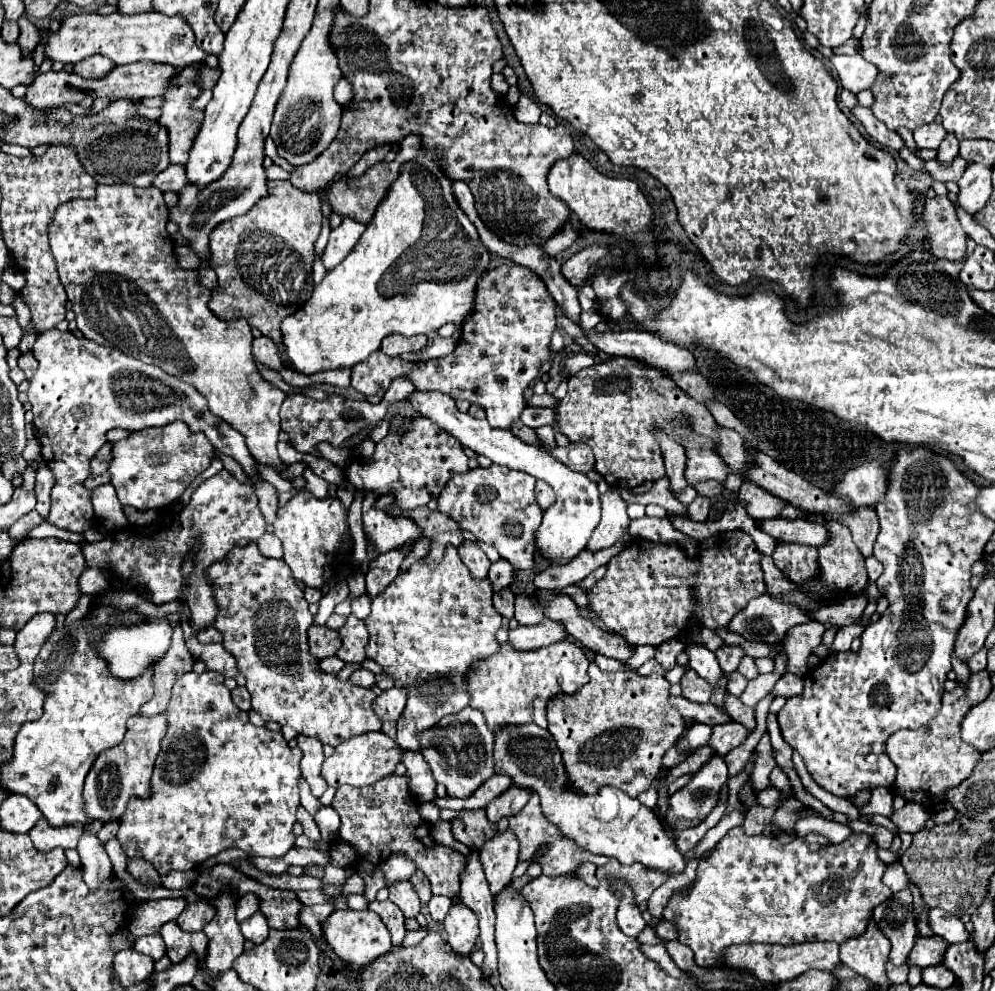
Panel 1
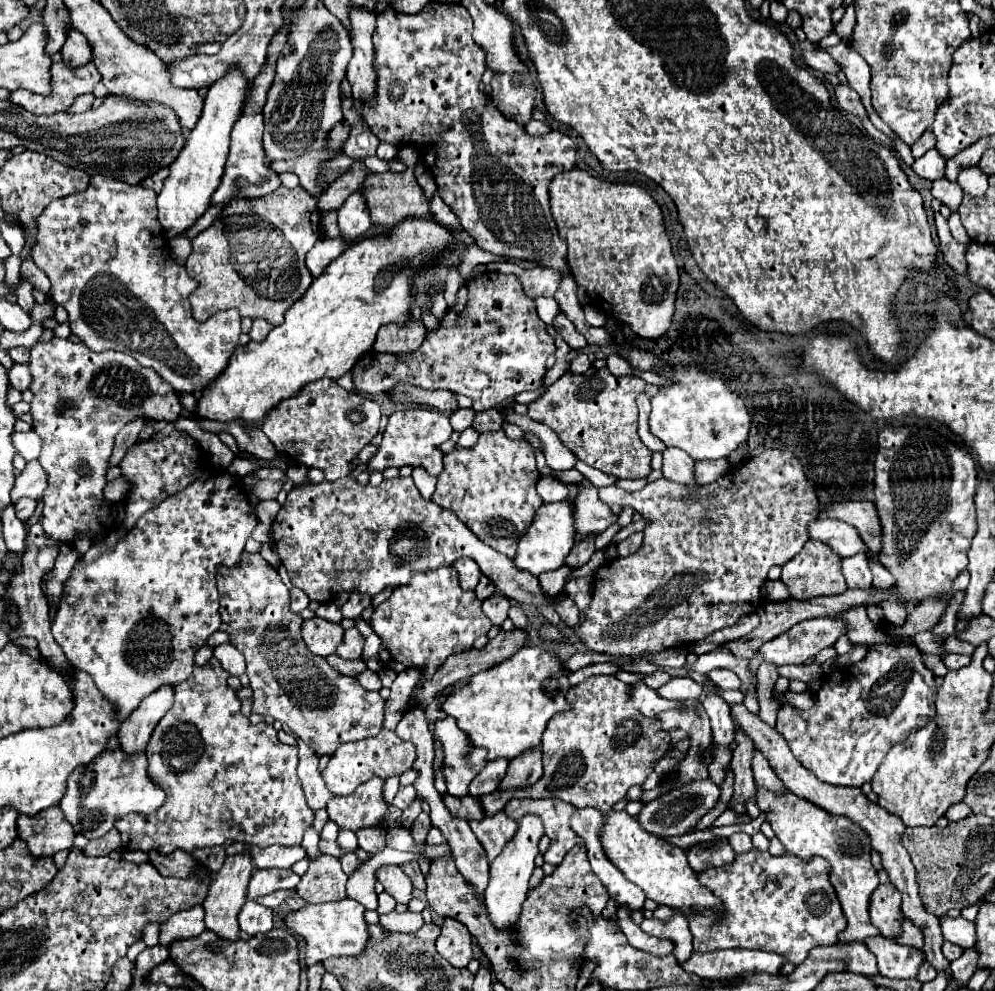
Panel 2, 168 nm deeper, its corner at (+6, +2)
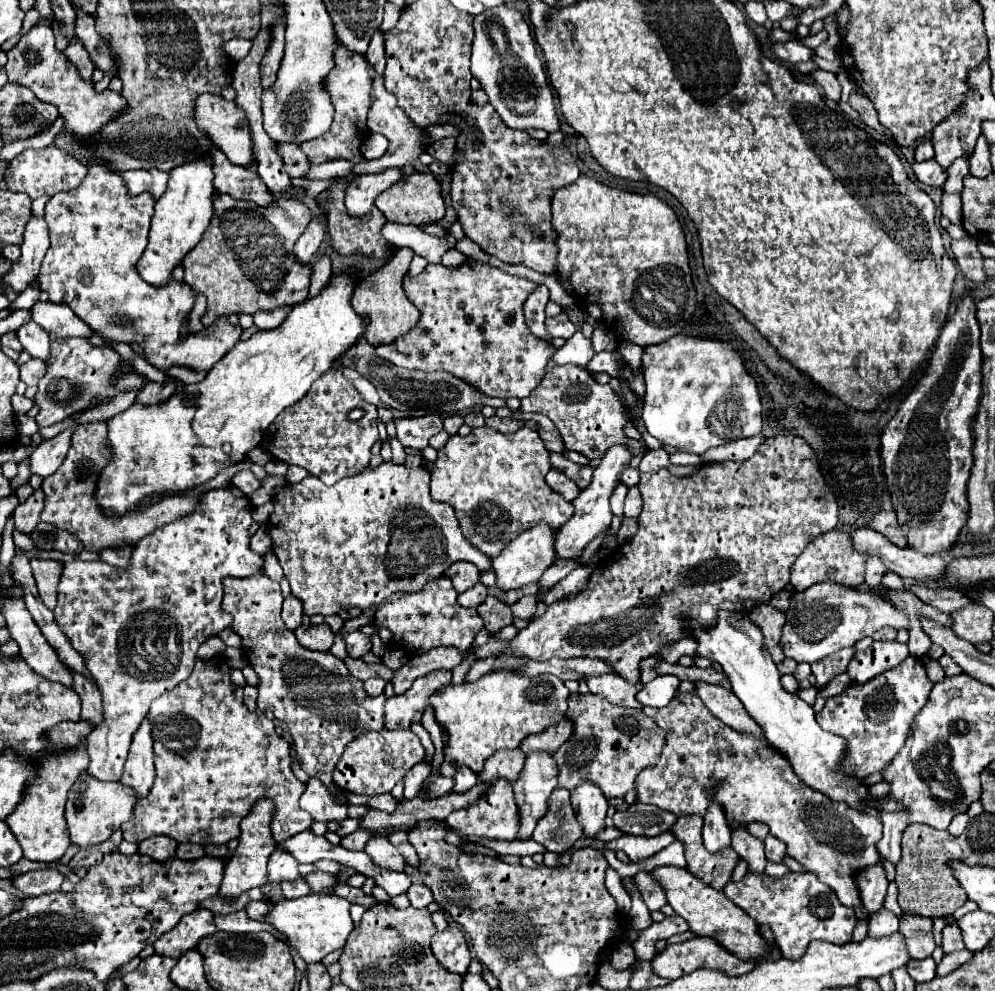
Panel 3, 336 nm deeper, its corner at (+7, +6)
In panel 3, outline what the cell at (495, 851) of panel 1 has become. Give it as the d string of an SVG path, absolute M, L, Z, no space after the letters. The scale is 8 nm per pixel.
M490 779L484 795L476 803L472 803L472 807L464 807L464 809L458 809L458 811L450 813L446 817L446 825L452 831L464 833L464 835L470 835L470 837L506 839L506 841L516 839L516 833L520 829L520 813L518 813L516 801L514 801L512 783L506 781L506 779Z

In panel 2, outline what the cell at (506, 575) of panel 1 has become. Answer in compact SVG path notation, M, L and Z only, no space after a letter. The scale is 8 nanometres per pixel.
M483 575L481 581L479 581L479 585L475 587L475 593L477 593L477 597L479 597L481 601L485 601L489 595L495 593L495 583L491 583L491 579L487 579L487 577Z

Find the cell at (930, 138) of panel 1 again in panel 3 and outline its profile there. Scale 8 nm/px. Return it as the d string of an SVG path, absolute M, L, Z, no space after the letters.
M924 139L918 147L916 147L916 161L926 161L926 159L932 159L934 157L934 149L932 149L932 141L930 139Z

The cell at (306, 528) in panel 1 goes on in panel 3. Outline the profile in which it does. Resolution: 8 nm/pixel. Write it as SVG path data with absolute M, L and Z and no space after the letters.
M382 461L378 467L366 467L362 473L346 477L332 487L310 475L296 485L286 483L272 497L274 513L268 519L272 551L284 569L292 595L302 601L304 615L326 617L352 607L364 611L386 603L392 593L418 593L430 579L444 575L456 561L474 563L482 571L490 567L490 559L464 539L454 509L446 503L436 503L428 493L428 485L428 469L408 469Z

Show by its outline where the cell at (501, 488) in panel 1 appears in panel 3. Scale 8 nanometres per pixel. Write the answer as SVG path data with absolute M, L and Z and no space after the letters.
M480 427L480 429L472 429L472 433L466 437L460 435L450 437L448 443L438 451L438 459L432 467L430 495L434 501L444 501L454 507L464 537L478 551L482 551L488 557L496 557L502 551L502 549L494 549L496 543L508 545L518 533L538 523L546 523L552 531L558 531L558 527L562 527L562 523L566 523L566 519L574 515L574 505L556 491L552 491L544 481L550 469L552 469L550 451L544 447L544 443L540 441L534 429L522 427L512 435L504 435L496 429Z

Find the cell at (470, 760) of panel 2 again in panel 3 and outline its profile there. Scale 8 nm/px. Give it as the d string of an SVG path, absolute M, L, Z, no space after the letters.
M458 769L456 775L454 775L452 793L466 793L476 783L478 783L478 775L474 775L474 771L470 771L470 769Z

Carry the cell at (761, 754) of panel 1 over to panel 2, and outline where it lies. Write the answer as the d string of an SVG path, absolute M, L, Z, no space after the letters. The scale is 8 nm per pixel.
M675 911L669 921L645 919L641 923L641 929L647 935L663 937L663 939L673 941L673 945L675 945L673 955L675 955L675 959L677 959L679 965L691 957L691 953L693 953L693 947L691 947L691 931L689 931L689 925L687 925L687 917L683 913Z

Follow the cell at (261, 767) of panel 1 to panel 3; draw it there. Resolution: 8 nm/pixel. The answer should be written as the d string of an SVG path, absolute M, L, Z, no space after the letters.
M220 655L208 661L198 659L186 683L180 683L152 703L148 719L152 721L156 779L150 795L136 803L134 817L120 827L126 841L140 843L152 835L166 835L178 843L192 841L198 845L224 845L240 835L240 821L250 813L252 805L260 797L270 797L276 803L272 835L278 843L310 829L314 823L310 815L306 815L306 811L302 811L298 805L306 785L298 781L290 769L290 743L286 737L276 733L274 723L266 715L246 709L242 703L242 687L230 681L226 657Z

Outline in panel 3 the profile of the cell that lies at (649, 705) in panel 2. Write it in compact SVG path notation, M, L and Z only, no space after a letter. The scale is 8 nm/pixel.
M610 673L610 675L586 675L582 677L590 689L590 693L602 695L606 701L620 705L620 707L632 707L640 709L642 705L636 699L636 693L642 689L642 683L630 685L622 677Z

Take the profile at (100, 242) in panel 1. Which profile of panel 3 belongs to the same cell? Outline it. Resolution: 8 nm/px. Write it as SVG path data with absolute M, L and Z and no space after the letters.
M90 167L78 189L58 193L46 203L44 219L50 227L52 245L38 275L40 289L48 293L50 301L72 307L98 335L122 343L140 343L148 363L160 371L172 365L208 371L238 343L242 327L220 317L206 331L180 339L182 321L194 305L192 289L174 283L174 279L166 287L150 287L136 271L136 261L148 243L152 215L154 199L150 193L130 197L120 173Z

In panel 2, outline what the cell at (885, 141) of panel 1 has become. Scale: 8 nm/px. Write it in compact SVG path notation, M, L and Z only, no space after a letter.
M839 85L839 87L835 89L835 95L837 95L837 103L839 103L839 107L841 107L843 111L853 113L853 115L857 115L857 117L861 117L861 119L867 119L867 117L869 117L869 115L867 115L867 109L863 107L863 103L861 103L861 99L859 99L859 95L857 95L851 87Z

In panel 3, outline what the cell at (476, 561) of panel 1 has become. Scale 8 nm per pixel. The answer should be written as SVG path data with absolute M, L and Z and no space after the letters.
M458 561L454 565L450 565L450 569L444 573L452 583L454 583L454 589L458 593L474 587L478 583L478 577L480 577L480 569L474 567L472 563L466 563L466 561Z

